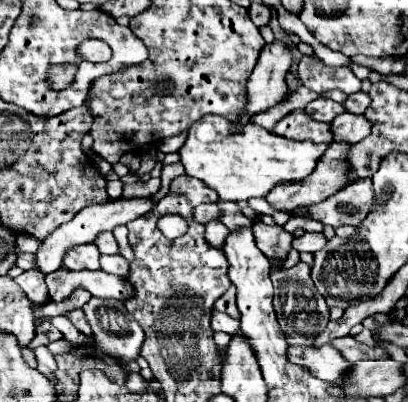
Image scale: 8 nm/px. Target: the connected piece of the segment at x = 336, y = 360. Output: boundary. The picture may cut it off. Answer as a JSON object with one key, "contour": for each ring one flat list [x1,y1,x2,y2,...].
{"contour":[[288,347,288,361,294,361,296,365,302,365,308,369,314,377,328,381,328,383,338,383,342,381,342,375,348,371,348,361,342,359,342,355,332,347]]}

